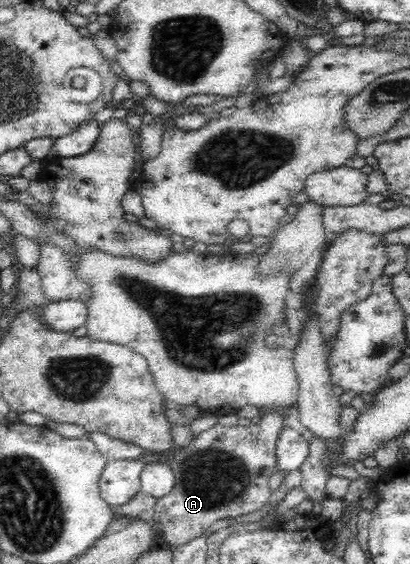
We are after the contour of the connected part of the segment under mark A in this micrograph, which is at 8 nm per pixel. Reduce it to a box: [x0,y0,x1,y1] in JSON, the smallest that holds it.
[147,412,282,547]

